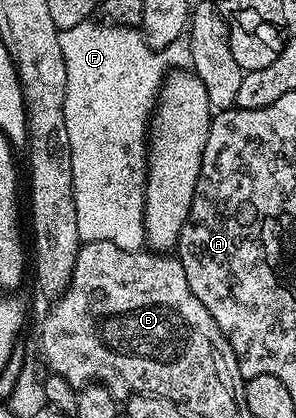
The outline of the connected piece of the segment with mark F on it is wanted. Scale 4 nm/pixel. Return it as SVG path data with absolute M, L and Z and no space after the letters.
M90 18L70 28L59 31L59 50L63 50L63 62L67 66L67 94L63 98L63 118L67 122L67 138L71 146L71 178L75 194L75 218L79 222L79 234L85 242L111 242L111 246L119 246L128 252L139 252L146 247L145 243L145 174L147 171L147 129L151 117L157 107L166 76L171 69L185 70L193 63L191 50L184 39L179 39L168 48L152 48L145 40L144 31L137 28L124 28L121 24L102 22Z

